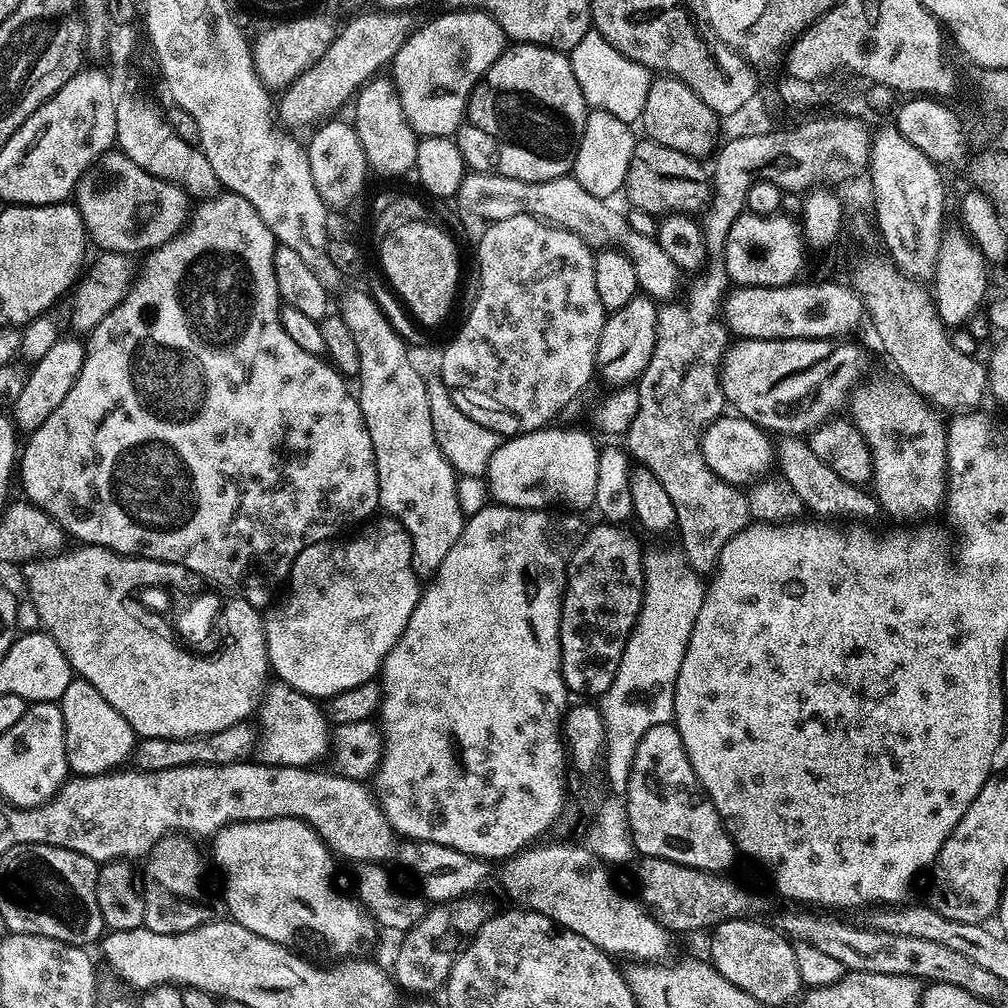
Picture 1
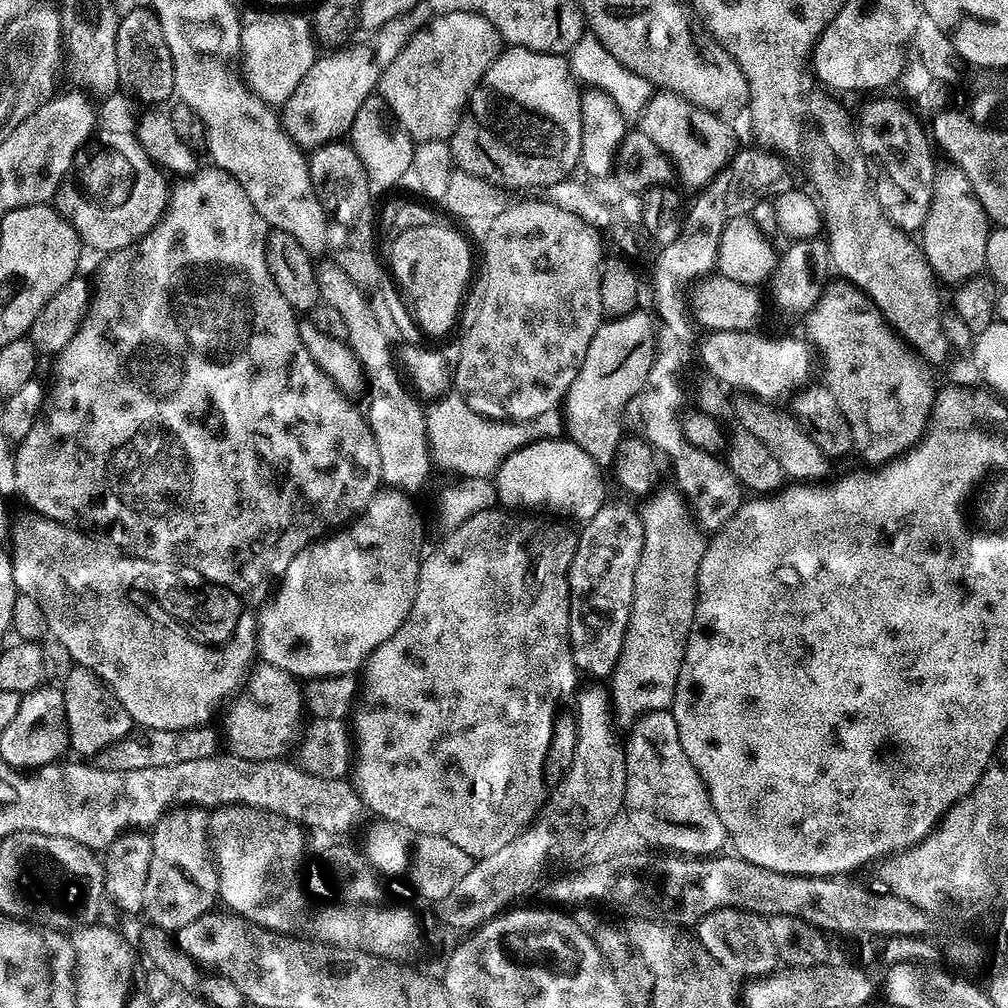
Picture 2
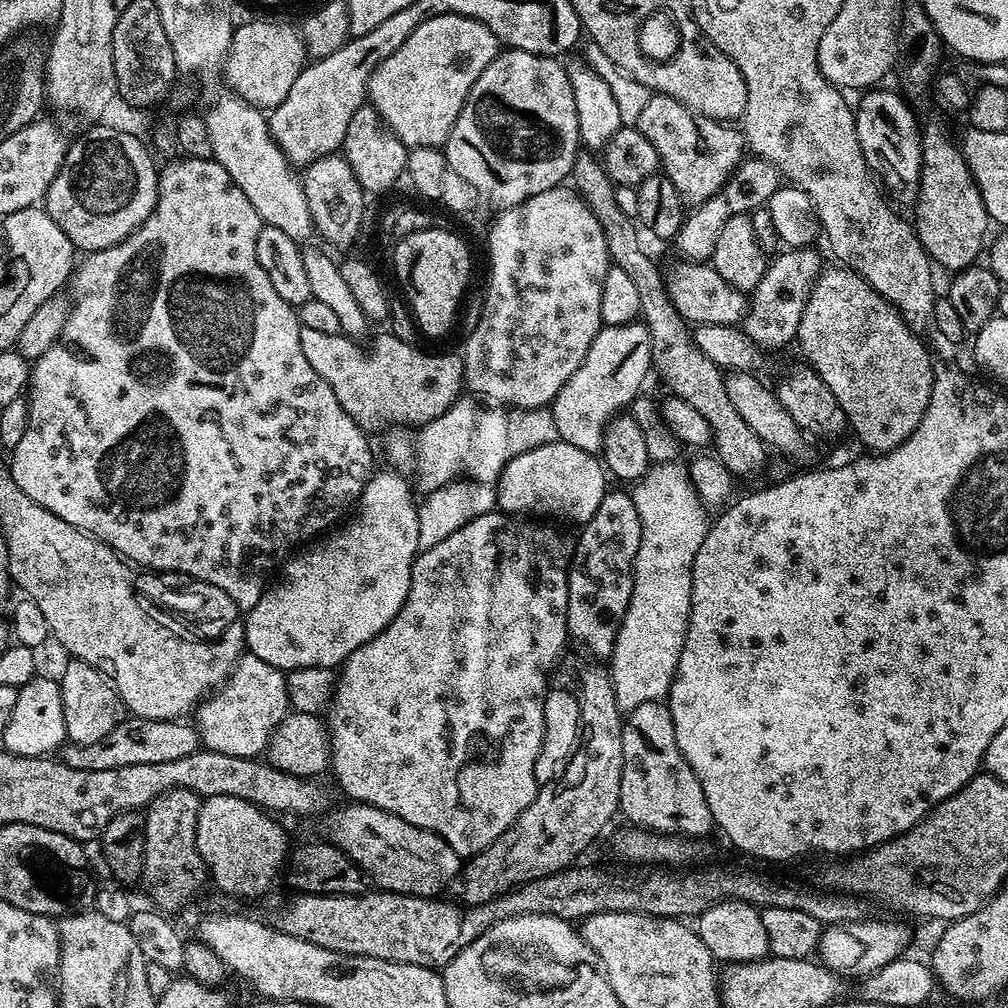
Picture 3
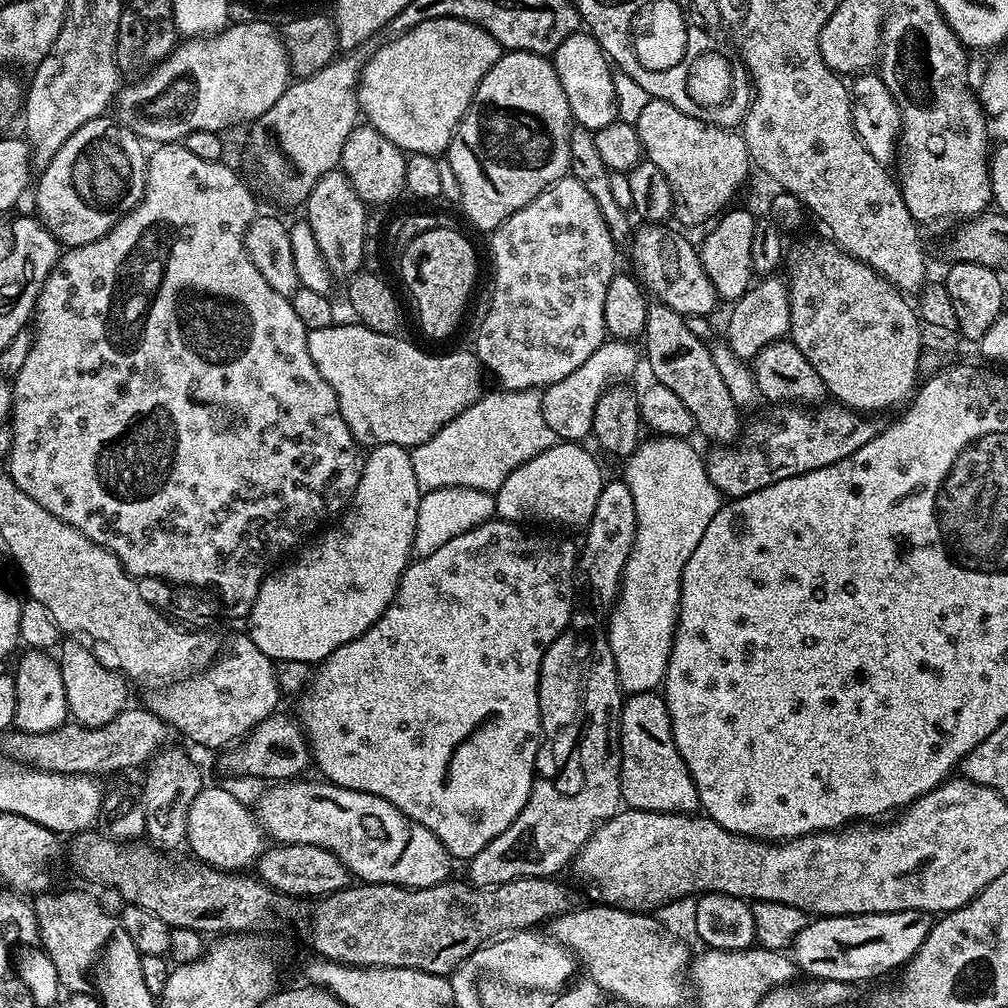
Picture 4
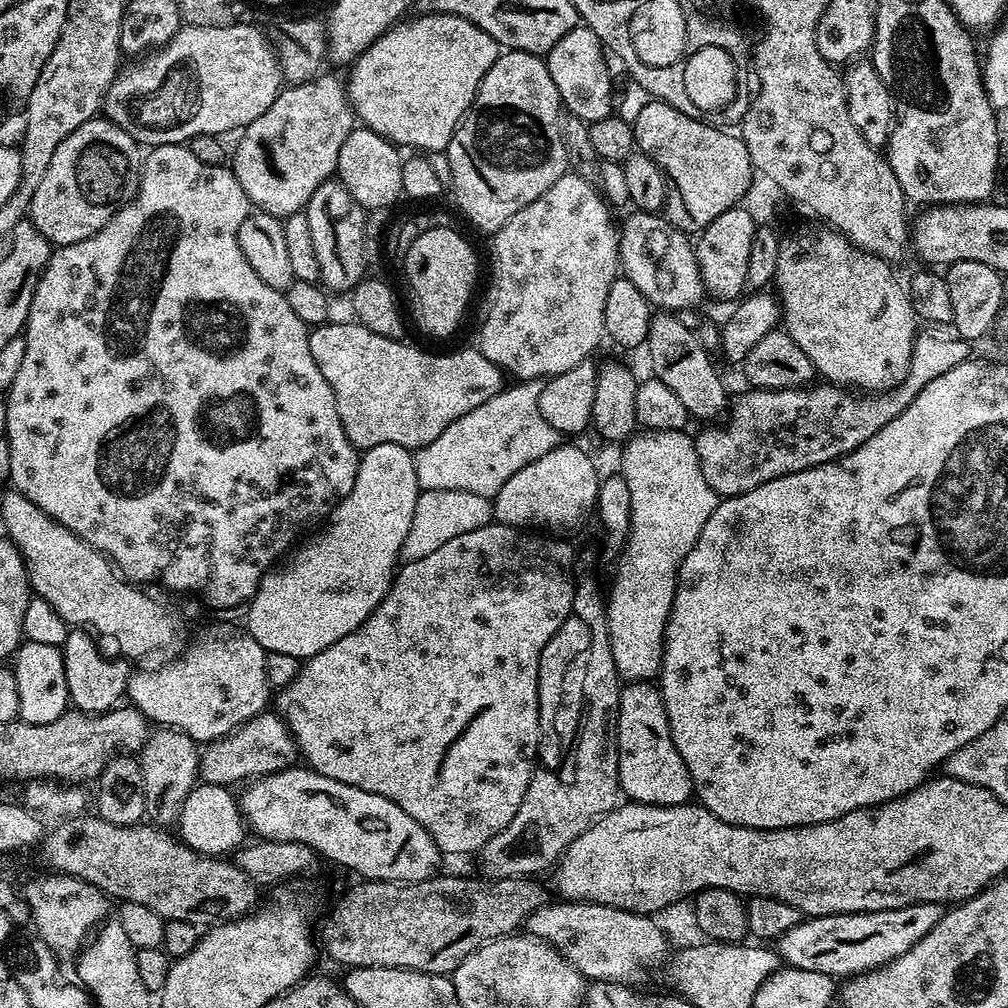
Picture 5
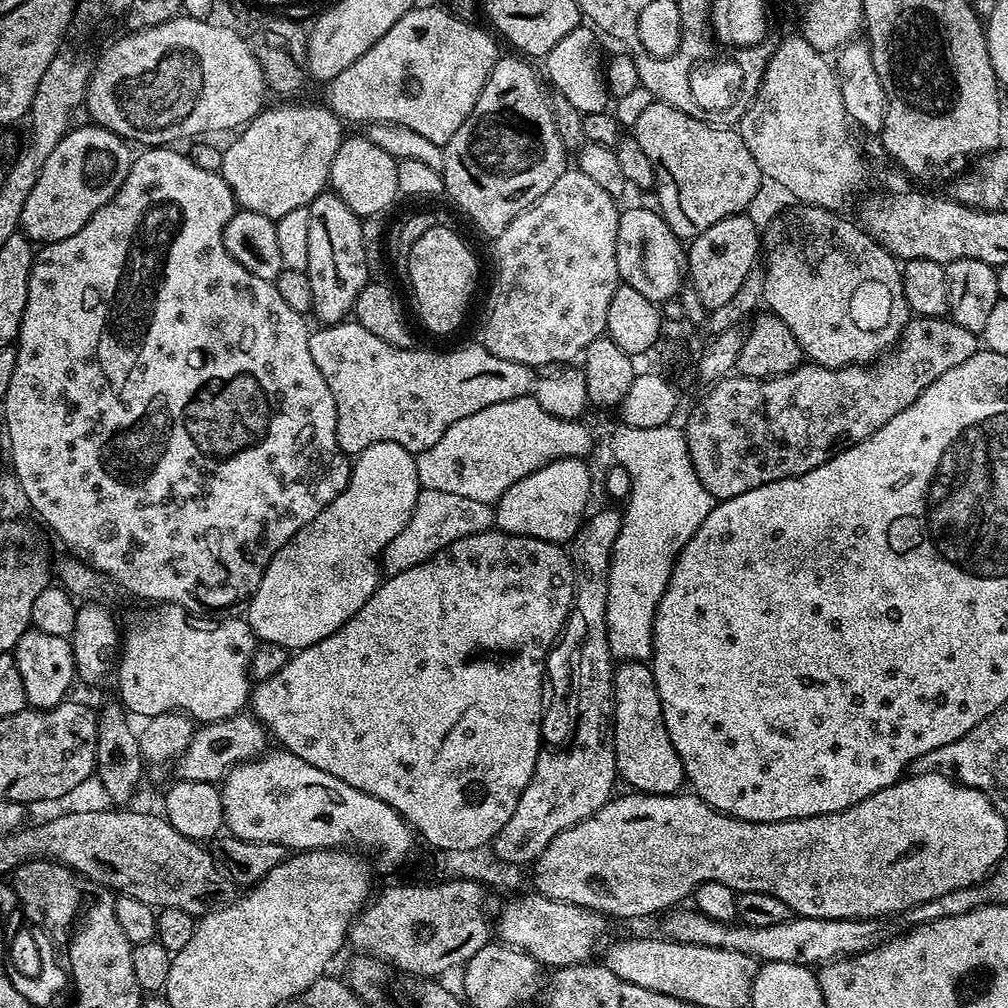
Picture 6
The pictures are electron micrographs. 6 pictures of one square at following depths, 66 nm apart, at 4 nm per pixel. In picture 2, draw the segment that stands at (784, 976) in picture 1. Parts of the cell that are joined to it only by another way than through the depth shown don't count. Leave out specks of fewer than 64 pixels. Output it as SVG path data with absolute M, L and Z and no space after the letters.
M723 908L706 914L694 925L694 935L703 948L710 950L712 957L736 978L765 978L776 972L781 963L768 920L741 908Z

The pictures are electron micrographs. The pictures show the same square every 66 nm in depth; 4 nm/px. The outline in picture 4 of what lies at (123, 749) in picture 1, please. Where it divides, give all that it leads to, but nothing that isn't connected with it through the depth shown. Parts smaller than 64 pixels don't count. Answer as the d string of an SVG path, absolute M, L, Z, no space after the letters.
M76 638L65 639L58 648L58 663L62 670L62 686L66 686L69 717L83 728L97 728L106 726L106 722L118 718L118 714L129 707L130 684L115 667L107 668L87 646Z

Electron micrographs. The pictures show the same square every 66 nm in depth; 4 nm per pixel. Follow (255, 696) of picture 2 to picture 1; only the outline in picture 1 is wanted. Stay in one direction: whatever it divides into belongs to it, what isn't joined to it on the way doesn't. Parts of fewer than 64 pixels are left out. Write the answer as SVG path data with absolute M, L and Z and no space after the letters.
M283 682L269 683L258 701L258 739L254 745L257 764L281 764L295 768L315 765L330 750L330 725L324 719L321 705L305 692L294 690Z

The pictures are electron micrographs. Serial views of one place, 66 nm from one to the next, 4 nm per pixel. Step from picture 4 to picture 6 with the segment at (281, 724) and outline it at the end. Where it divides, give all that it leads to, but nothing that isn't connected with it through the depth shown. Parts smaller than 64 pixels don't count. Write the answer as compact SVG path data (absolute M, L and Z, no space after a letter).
M251 714L231 716L229 720L206 724L193 731L192 741L186 746L186 750L179 756L178 763L175 765L175 768L177 767L175 775L182 780L216 784L223 781L228 771L236 765L263 756L269 744L269 733Z

